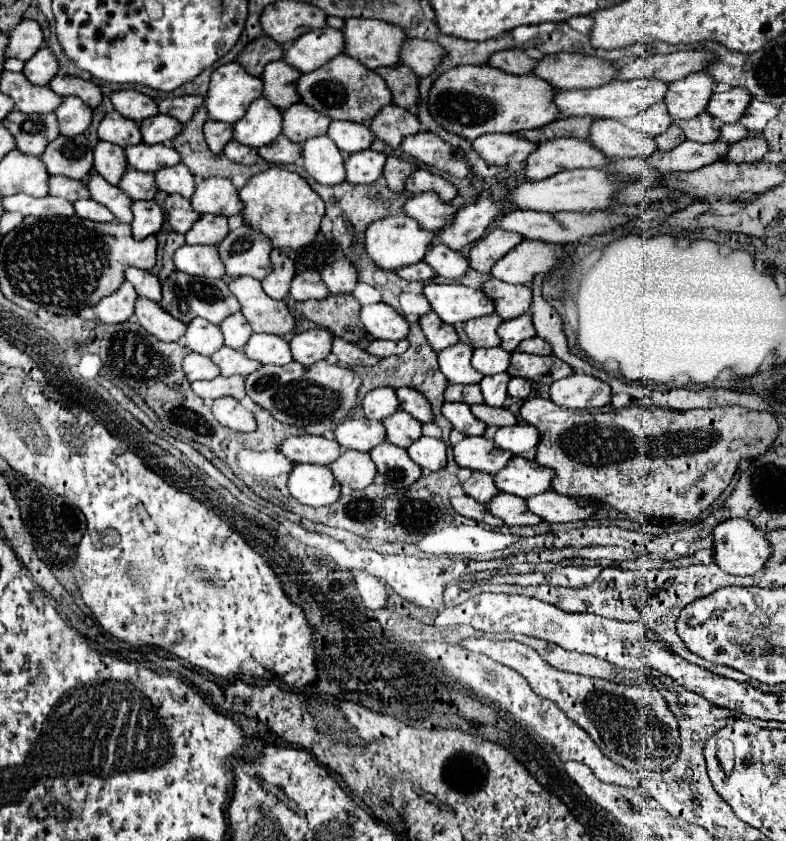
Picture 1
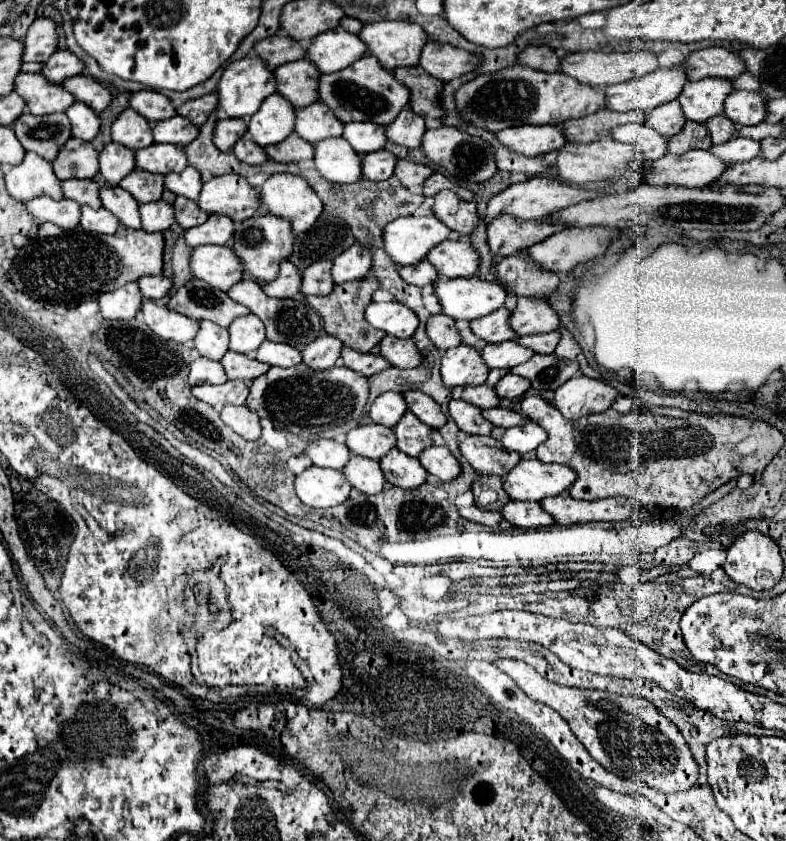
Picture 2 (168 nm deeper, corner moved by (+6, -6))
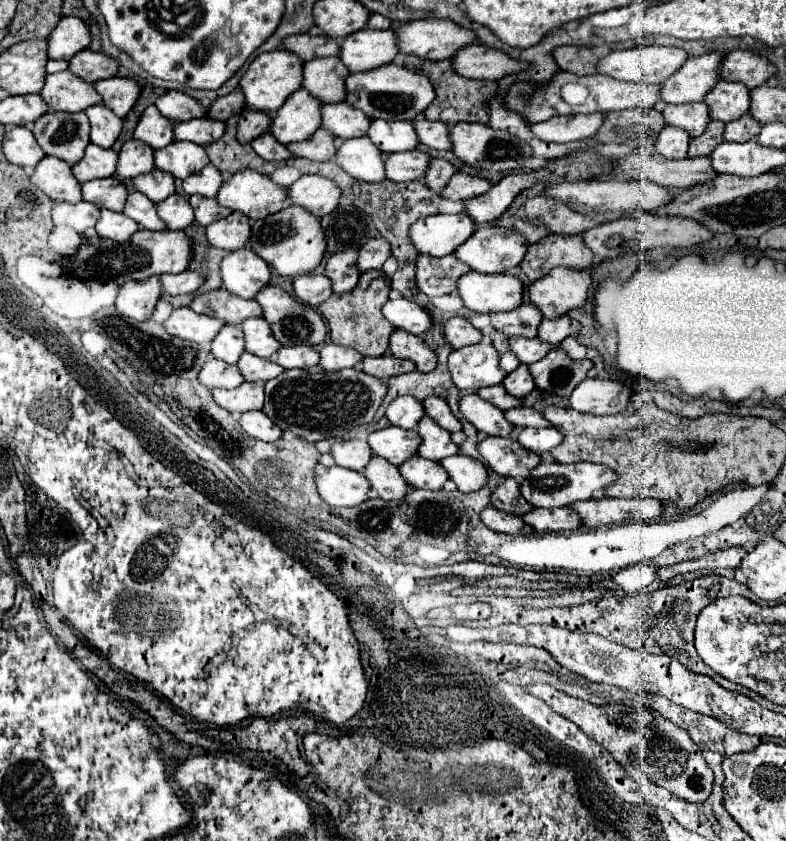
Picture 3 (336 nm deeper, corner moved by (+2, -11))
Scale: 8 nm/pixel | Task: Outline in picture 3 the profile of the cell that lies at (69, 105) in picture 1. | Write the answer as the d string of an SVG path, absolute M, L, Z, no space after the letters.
M94 105L84 111L90 119L90 141L100 147L112 147L122 129L122 119L116 117L108 107Z

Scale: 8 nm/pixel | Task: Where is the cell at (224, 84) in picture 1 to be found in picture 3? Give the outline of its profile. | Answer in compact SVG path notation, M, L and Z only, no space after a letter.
M284 49L262 53L250 63L250 67L244 71L240 79L240 91L244 93L244 109L274 115L274 111L286 101L286 97L300 87L300 81L302 81L302 61L296 55Z

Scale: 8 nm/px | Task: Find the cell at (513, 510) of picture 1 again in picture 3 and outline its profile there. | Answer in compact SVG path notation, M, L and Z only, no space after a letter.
M560 507L560 509L532 509L522 519L536 533L572 531L572 529L578 529L582 525L580 517L570 507Z

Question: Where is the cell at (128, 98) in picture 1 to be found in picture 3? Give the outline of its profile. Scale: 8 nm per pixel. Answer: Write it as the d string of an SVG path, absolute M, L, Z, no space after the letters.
M168 91L162 97L156 99L156 107L166 119L170 121L190 121L194 117L204 117L206 107L202 107L196 99L180 93L180 91Z

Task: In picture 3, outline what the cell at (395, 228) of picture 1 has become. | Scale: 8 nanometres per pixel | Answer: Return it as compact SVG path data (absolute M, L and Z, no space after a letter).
M430 215L410 227L410 243L420 255L444 257L474 233L474 221L464 215Z

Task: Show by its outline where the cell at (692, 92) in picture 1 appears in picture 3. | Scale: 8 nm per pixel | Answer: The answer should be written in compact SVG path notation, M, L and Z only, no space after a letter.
M718 81L704 97L704 103L710 107L712 121L734 121L748 113L750 91L742 83Z

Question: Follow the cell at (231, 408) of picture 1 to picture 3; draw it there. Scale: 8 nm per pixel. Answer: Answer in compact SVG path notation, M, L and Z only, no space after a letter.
M246 411L240 415L238 423L250 437L260 441L276 441L282 435L280 427L262 411Z

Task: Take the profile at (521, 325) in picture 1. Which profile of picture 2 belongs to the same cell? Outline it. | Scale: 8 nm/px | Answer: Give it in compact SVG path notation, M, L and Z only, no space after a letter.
M534 296L518 298L518 306L512 312L510 322L518 336L544 334L560 326L558 314L552 310L548 298L534 298Z

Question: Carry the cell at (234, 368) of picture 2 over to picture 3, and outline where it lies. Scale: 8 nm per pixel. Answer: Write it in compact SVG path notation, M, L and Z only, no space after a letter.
M242 353L240 361L236 365L238 365L244 381L252 381L252 379L256 379L256 381L268 381L268 379L278 377L284 371L274 361L270 361L270 359L266 361L262 357L252 355L252 353Z

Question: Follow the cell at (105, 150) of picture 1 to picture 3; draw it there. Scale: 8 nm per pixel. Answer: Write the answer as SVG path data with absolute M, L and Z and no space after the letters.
M126 141L118 153L118 163L116 163L116 173L114 177L120 181L134 179L142 173L148 173L154 169L154 157L152 149L144 143L138 141Z

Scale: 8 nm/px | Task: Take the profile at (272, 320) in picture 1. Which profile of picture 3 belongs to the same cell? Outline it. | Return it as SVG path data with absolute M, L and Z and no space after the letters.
M266 285L266 287L262 287L262 291L258 291L258 295L254 299L262 307L264 319L270 323L272 333L278 339L280 345L308 345L308 347L316 347L316 345L320 345L326 339L326 323L324 323L322 315L314 307L304 305L298 299L294 299L292 295L284 293L280 287Z

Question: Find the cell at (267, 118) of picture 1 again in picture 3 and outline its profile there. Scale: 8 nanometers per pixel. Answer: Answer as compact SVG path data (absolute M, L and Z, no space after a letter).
M304 89L292 93L274 113L270 133L282 145L302 141L320 127L320 103Z

